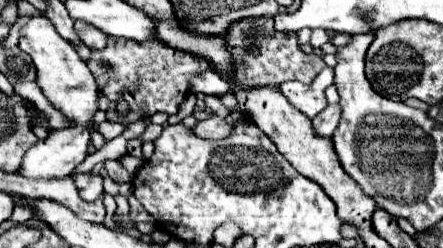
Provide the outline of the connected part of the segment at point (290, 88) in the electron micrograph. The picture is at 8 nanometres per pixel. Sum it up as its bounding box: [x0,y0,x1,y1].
[279,67,333,119]

